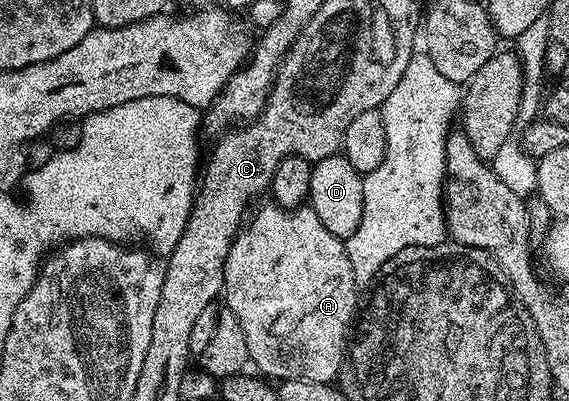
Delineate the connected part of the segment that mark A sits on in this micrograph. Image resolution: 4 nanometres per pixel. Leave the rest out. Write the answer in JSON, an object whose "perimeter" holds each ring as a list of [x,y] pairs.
{"perimeter":[[[275,203],[268,204],[269,205],[258,204],[256,208],[252,210],[251,216],[244,222],[241,232],[238,233],[235,240],[231,243],[231,251],[225,260],[225,287],[223,290],[223,301],[226,301],[226,303],[229,304],[226,305],[228,312],[233,313],[235,319],[239,319],[239,327],[243,327],[243,335],[247,335],[249,360],[252,368],[256,370],[258,374],[264,375],[269,379],[279,377],[278,379],[282,382],[303,379],[321,384],[336,382],[341,367],[345,364],[347,342],[351,337],[350,326],[354,324],[355,314],[359,309],[359,301],[357,305],[357,293],[359,293],[359,287],[355,283],[355,275],[351,271],[351,259],[347,259],[345,242],[342,238],[331,235],[331,231],[327,231],[327,227],[323,227],[323,223],[319,223],[319,215],[315,215],[313,209],[308,207],[284,209]]]}

